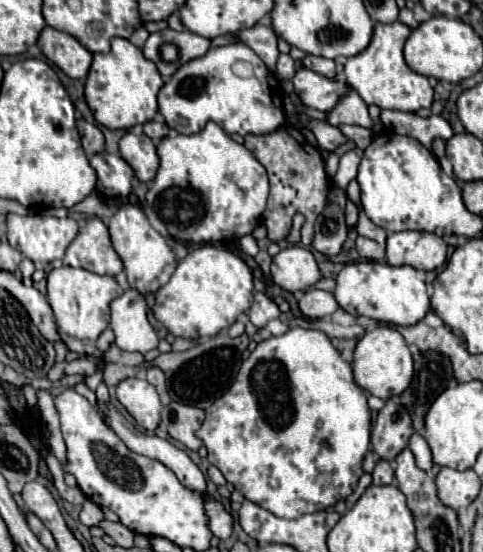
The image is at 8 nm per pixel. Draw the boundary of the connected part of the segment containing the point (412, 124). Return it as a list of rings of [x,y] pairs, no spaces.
[[[381,111],[381,121],[387,129],[395,131],[397,135],[407,135],[417,141],[423,141],[425,147],[432,153],[432,141],[453,135],[450,124],[441,115],[431,115],[429,119],[419,117],[417,113],[403,113],[403,111]]]

